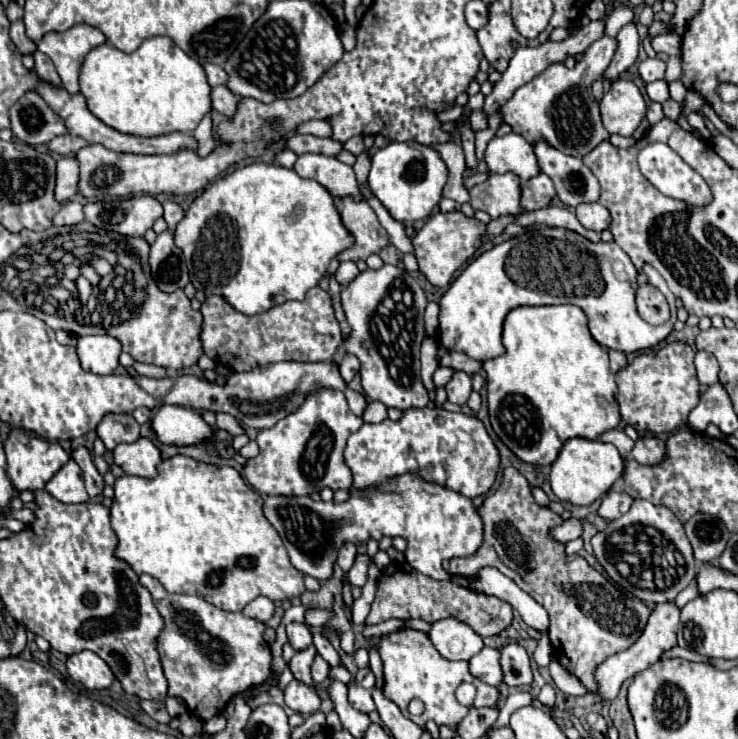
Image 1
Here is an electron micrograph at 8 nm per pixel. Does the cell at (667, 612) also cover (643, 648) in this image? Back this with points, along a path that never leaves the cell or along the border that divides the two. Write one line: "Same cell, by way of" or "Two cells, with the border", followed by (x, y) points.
Same cell, by way of (645, 642)

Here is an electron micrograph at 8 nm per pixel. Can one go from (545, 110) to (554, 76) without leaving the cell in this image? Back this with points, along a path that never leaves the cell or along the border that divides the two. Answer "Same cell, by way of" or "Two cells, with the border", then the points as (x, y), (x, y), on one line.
Same cell, by way of (550, 92)

